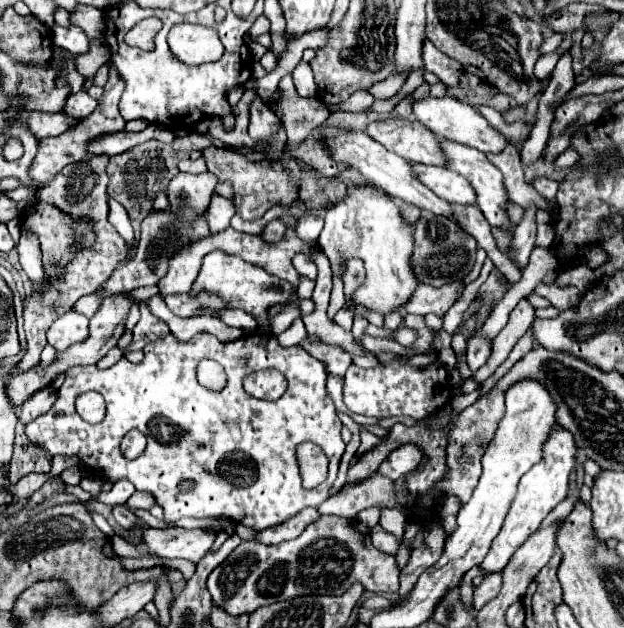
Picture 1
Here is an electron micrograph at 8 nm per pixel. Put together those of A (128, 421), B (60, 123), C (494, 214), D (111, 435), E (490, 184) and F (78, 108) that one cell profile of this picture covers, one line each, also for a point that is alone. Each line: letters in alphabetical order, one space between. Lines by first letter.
A D
B
C E
F

